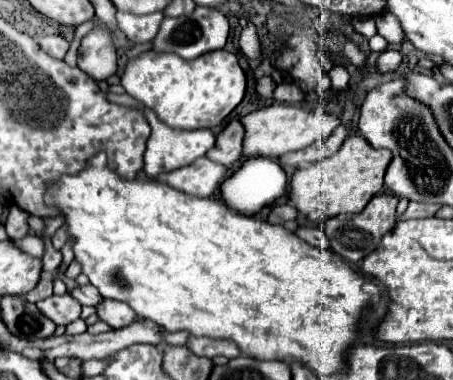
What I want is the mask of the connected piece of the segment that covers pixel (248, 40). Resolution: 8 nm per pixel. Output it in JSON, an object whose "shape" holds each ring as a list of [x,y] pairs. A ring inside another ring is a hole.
{"shape":[[[247,19],[247,26],[239,38],[240,50],[249,59],[261,59],[261,44],[257,30],[251,20]]]}

